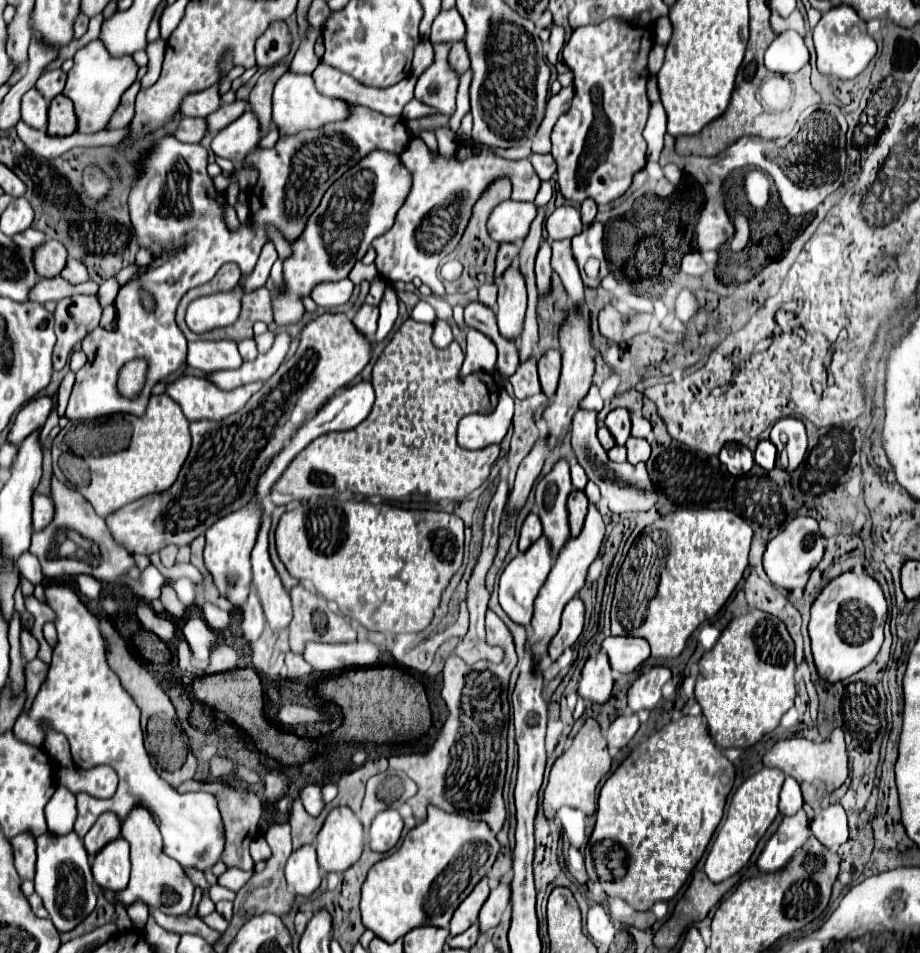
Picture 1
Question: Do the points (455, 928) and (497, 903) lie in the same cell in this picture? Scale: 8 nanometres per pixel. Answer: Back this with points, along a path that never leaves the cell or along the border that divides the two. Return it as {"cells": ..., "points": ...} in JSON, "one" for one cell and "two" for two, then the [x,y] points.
{"cells":"two","points":[[478,923],[478,916],[480,910],[483,908],[483,903],[485,903],[485,901],[489,898],[490,888],[492,886]]}

